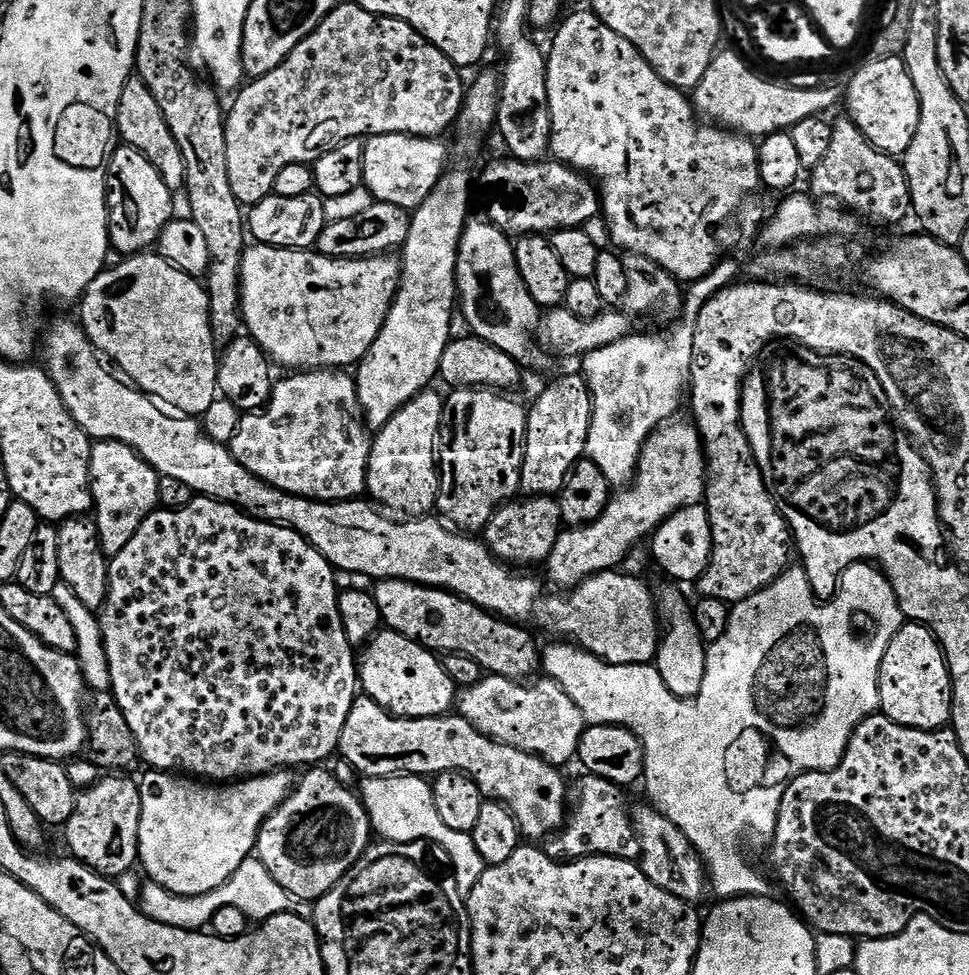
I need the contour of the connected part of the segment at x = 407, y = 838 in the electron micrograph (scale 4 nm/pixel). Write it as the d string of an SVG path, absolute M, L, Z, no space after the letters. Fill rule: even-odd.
M373 776L359 781L358 795L368 811L368 817L373 829L380 832L385 841L394 844L409 842L431 842L444 848L446 855L452 859L451 871L456 878L456 885L460 895L468 897L478 886L485 870L482 854L478 854L478 846L474 846L471 832L450 830L446 822L438 814L438 806L434 806L431 783L423 776ZM433 840L433 841L432 841Z

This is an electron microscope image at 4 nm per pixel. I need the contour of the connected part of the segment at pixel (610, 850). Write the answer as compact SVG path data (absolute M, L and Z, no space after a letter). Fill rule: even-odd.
M591 774L581 777L580 797L577 800L575 797L574 807L559 833L557 850L565 852L569 861L585 860L588 856L613 856L619 860L639 861L640 843L632 825L630 803L624 797L625 789L606 778Z

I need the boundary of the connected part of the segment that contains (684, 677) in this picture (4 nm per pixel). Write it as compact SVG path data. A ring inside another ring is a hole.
M668 587L672 588L664 588L658 592L658 608L666 621L666 627L660 637L660 648L656 652L654 666L658 674L662 674L662 682L666 682L666 690L670 690L670 694L683 700L693 700L702 690L702 678L706 678L708 648L702 634L698 634L690 600L688 604L687 598L679 592L679 587Z

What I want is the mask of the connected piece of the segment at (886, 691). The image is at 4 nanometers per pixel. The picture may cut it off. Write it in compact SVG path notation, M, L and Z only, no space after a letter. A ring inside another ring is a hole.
M905 622L894 634L880 667L880 712L902 726L935 732L938 728L948 728L952 718L952 675L944 660L944 651L933 636L932 631L920 624Z

